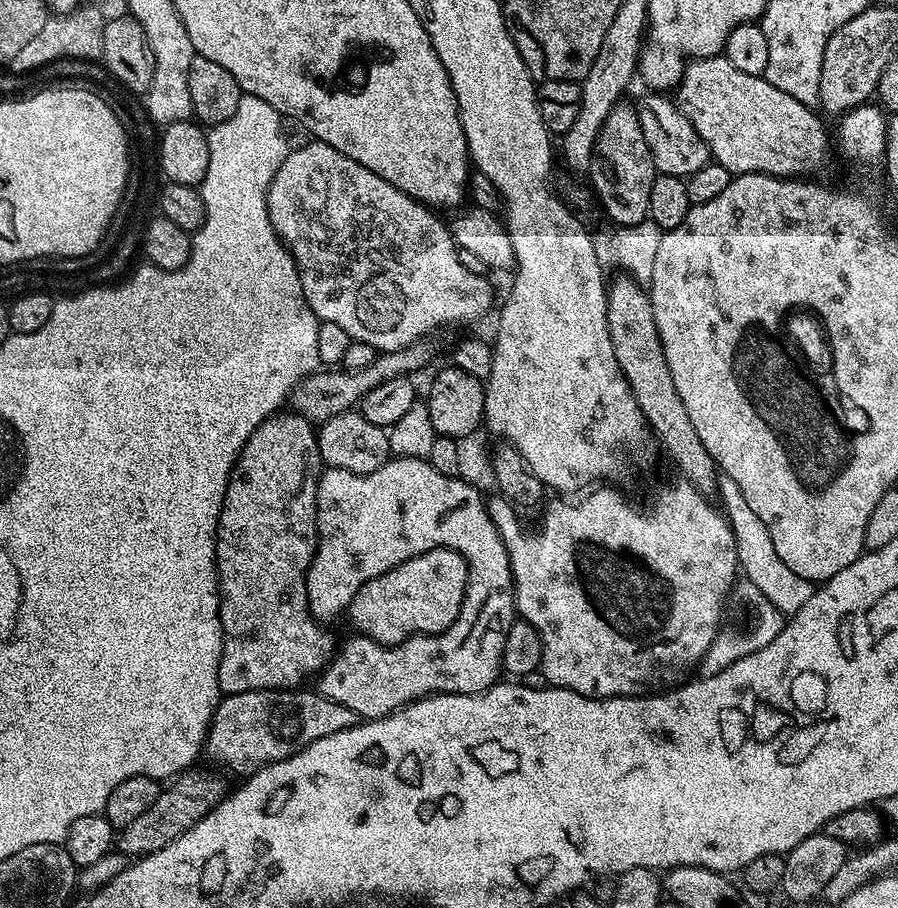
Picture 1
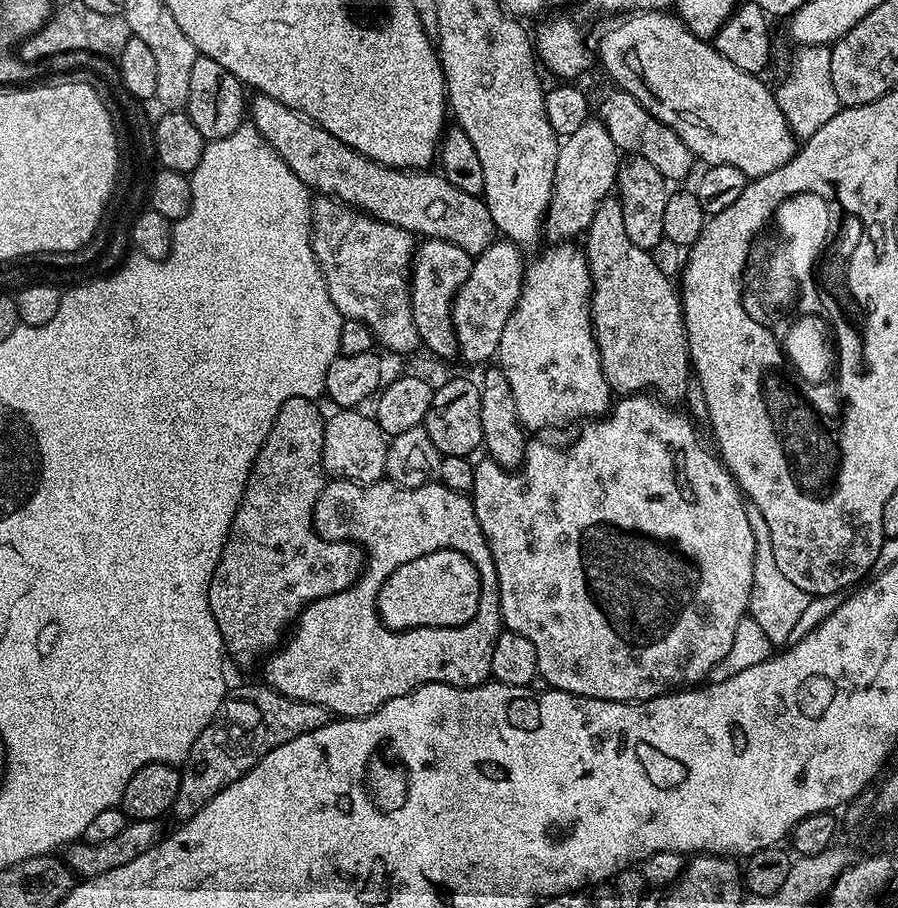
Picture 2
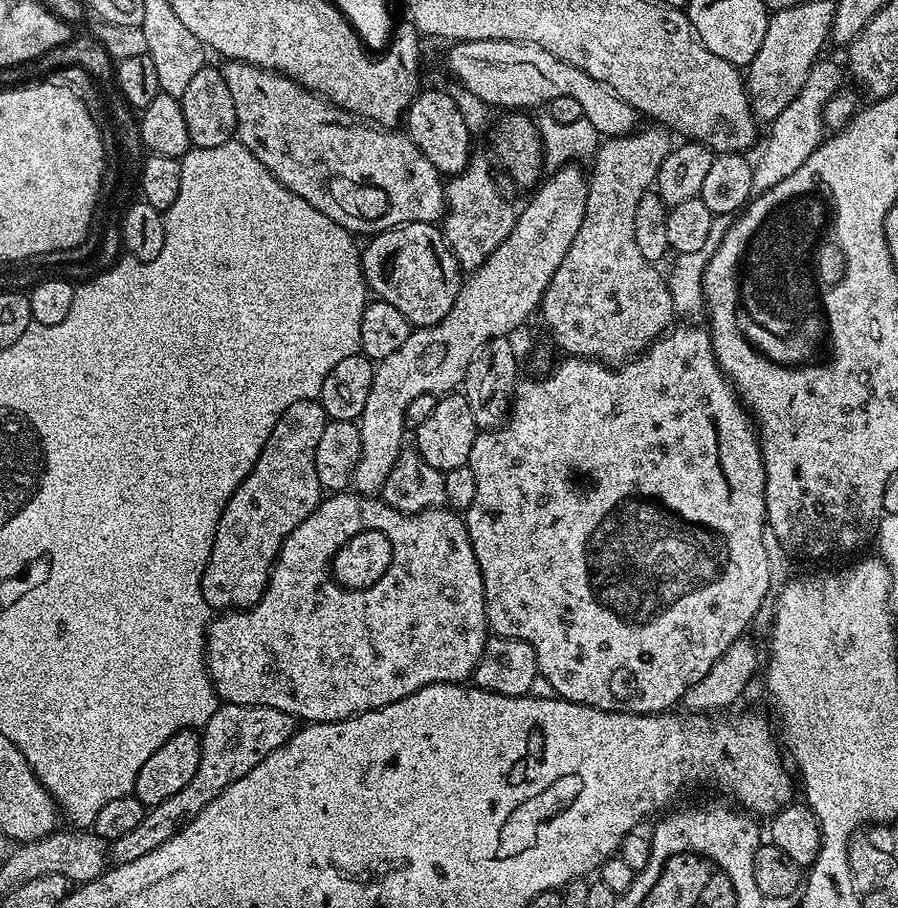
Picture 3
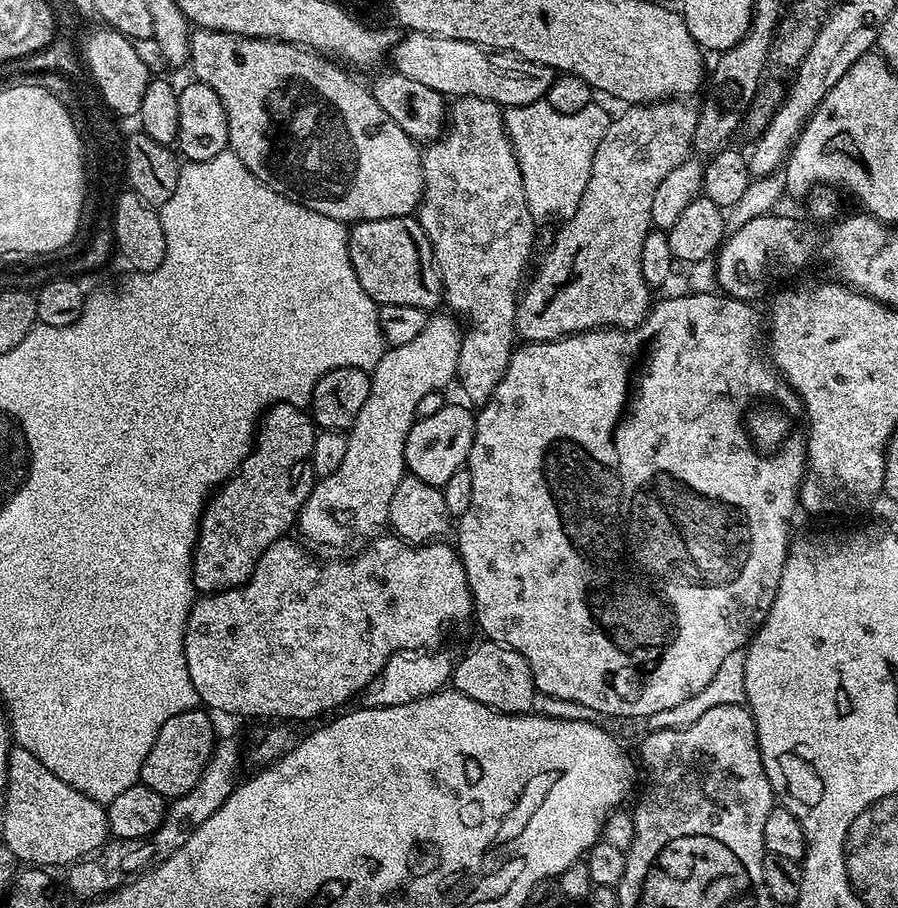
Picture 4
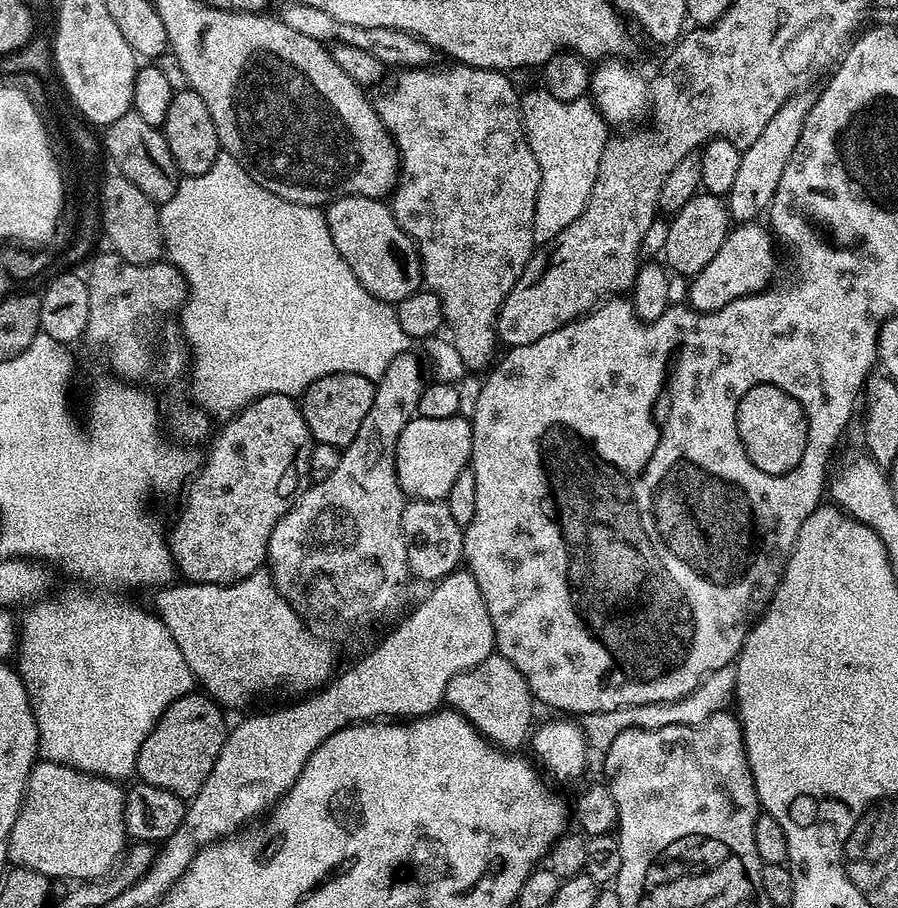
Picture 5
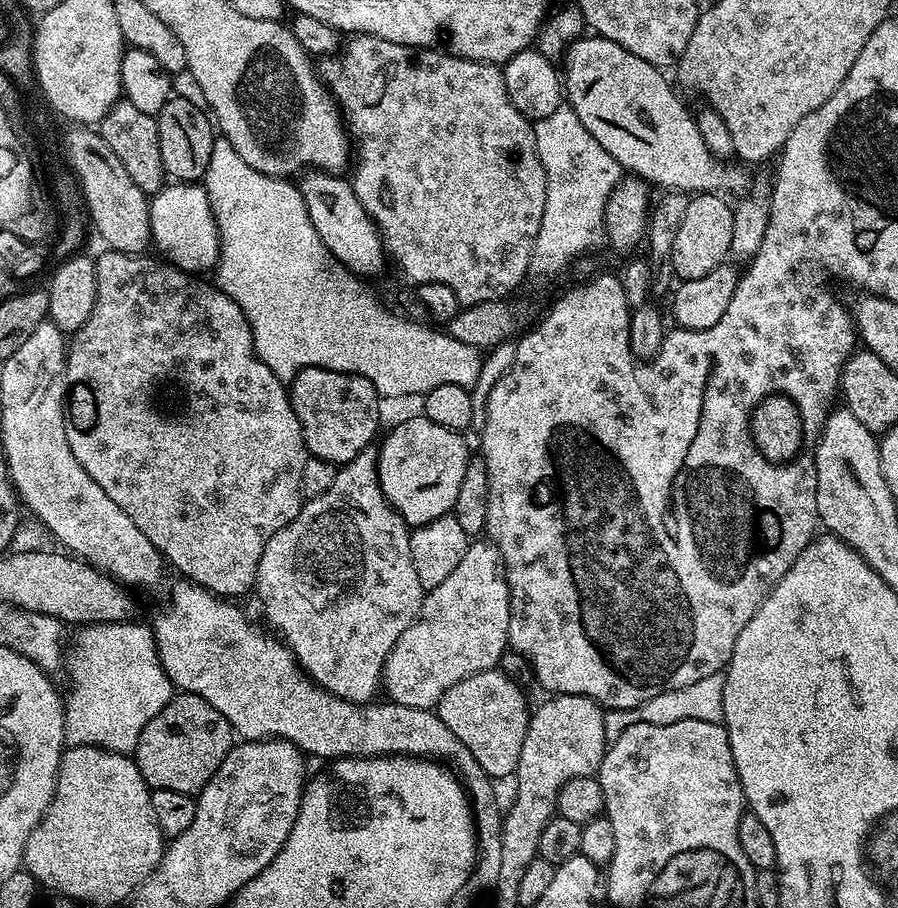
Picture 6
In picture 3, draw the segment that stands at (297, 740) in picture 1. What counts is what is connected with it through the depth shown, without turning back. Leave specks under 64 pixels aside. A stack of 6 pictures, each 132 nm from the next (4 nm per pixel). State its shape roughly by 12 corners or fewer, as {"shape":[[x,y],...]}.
{"shape":[[221,703],[194,778],[111,841],[116,864],[158,850],[296,732],[270,706]]}

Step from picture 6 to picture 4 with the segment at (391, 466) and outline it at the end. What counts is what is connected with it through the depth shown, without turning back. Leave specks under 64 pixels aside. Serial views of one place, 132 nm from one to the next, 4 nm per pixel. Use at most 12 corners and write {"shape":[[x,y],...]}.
{"shape":[[449,403],[419,417],[405,469],[443,489],[467,465],[476,416]]}

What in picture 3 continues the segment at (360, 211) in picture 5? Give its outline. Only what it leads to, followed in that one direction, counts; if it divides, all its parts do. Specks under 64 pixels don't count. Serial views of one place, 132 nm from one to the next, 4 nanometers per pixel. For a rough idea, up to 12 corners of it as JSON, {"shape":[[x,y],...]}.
{"shape":[[436,224],[375,233],[369,289],[415,329],[446,318],[462,269]]}

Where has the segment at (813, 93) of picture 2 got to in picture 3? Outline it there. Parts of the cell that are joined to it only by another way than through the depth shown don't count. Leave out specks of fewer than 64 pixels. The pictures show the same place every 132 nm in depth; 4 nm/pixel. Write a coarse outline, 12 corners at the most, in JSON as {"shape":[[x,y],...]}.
{"shape":[[820,58],[771,120],[753,193],[790,178],[826,138],[824,111],[846,76]]}

